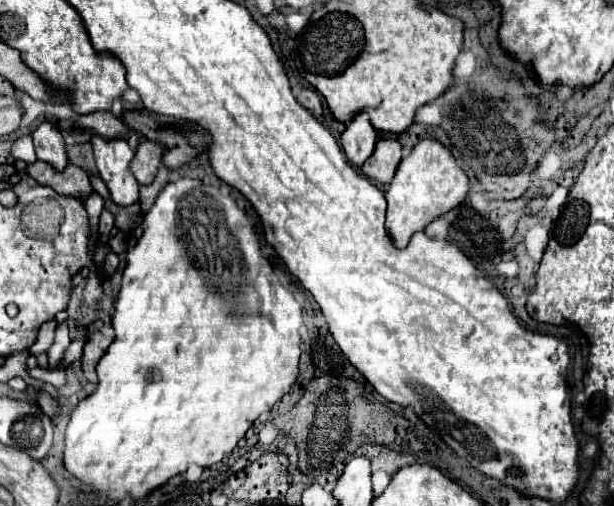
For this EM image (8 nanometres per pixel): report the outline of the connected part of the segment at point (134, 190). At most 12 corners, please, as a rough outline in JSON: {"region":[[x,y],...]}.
{"region":[[92,137],[98,173],[116,205],[138,201],[134,149],[122,137]]}

